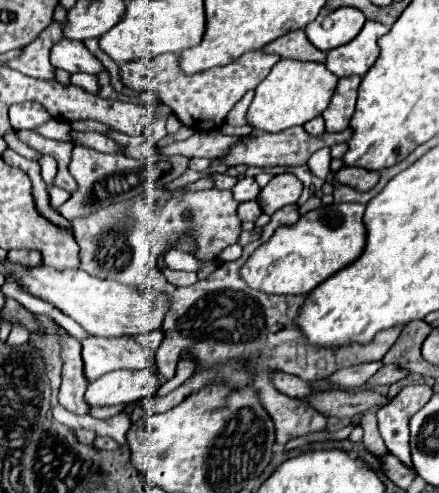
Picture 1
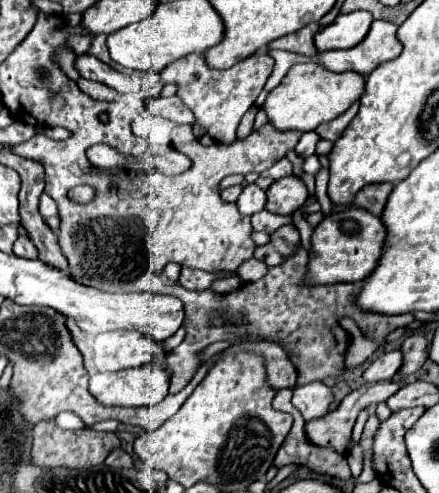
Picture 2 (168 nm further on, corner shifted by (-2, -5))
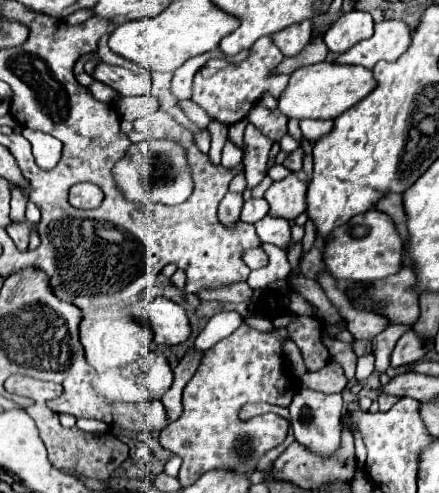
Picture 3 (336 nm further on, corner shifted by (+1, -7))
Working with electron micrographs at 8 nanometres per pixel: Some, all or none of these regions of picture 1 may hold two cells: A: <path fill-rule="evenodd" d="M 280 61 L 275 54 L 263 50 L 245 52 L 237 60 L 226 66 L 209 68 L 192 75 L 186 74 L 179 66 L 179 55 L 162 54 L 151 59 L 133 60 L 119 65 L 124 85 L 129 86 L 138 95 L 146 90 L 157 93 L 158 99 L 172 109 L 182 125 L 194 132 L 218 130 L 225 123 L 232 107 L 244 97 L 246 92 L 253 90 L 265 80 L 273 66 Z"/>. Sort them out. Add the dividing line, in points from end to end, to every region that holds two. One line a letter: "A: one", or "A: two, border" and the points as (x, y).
A: one

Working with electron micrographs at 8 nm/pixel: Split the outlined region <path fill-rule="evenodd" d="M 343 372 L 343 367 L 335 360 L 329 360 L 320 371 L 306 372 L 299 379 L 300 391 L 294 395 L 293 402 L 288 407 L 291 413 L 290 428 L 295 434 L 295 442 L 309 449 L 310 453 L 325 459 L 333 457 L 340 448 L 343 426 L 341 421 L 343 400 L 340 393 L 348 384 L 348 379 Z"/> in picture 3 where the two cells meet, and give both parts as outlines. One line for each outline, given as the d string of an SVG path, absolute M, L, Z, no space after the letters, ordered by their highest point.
M337 361L329 363L317 372L306 372L299 379L302 388L312 389L321 393L342 393L348 384L348 379L343 373L343 367Z
M302 388L294 395L288 410L291 413L290 428L295 434L295 442L309 449L310 453L328 459L337 454L340 448L343 423L341 416L343 400L340 393L326 394L312 389Z

